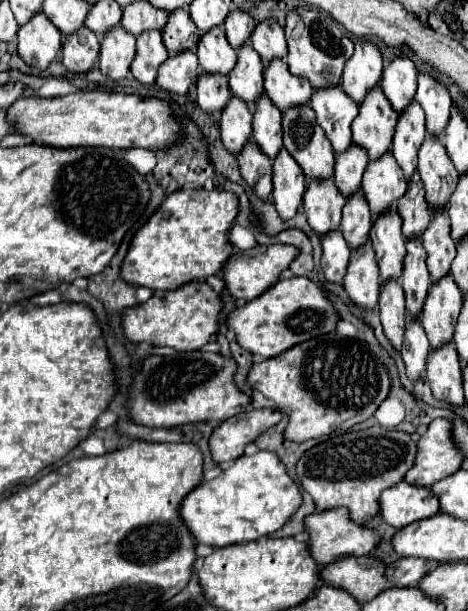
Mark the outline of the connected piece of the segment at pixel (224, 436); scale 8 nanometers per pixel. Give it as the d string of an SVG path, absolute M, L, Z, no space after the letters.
M259 408L243 412L237 418L225 420L213 430L209 438L209 450L213 462L217 464L233 462L243 454L243 448L249 442L253 442L267 428L275 426L279 420L281 412L275 408Z

